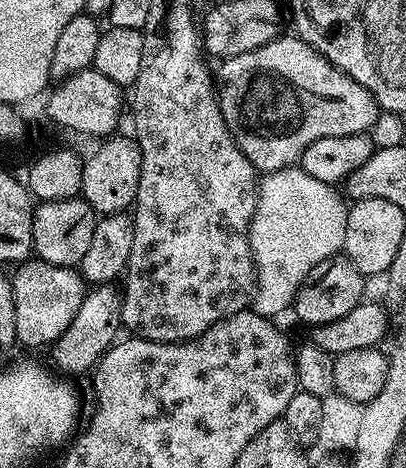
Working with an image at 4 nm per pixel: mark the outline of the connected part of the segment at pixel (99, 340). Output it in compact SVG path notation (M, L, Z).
M115 283L97 284L91 290L85 291L82 306L78 306L78 314L74 314L74 322L70 322L70 326L66 326L66 330L56 339L55 345L51 349L57 364L61 368L59 371L64 374L72 374L68 372L84 372L87 368L88 371L95 369L96 365L100 363L100 359L104 357L105 352L117 343L118 337L121 335L119 332L122 332L121 318L122 292Z

